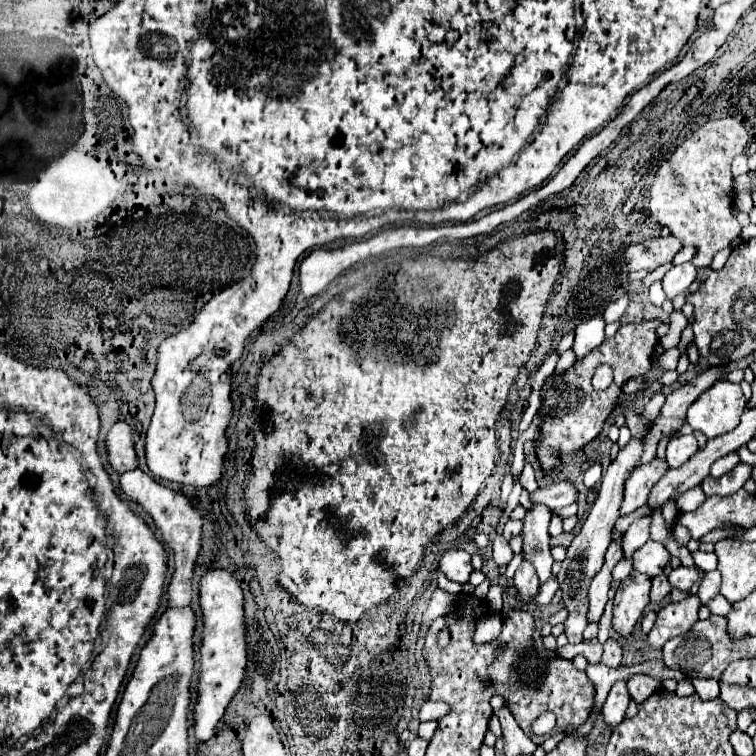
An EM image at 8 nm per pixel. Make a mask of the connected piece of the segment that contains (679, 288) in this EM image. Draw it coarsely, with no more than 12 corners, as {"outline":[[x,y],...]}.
{"outline":[[692,263],[674,265],[662,279],[674,299],[696,279]]}

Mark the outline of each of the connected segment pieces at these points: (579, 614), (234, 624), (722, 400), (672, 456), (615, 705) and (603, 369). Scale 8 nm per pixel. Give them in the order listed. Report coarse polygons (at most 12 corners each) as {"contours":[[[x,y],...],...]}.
{"contours":[[[630,443],[606,469],[596,503],[568,547],[560,581],[568,643],[588,625],[586,597],[640,457]],[[200,581],[198,741],[214,735],[246,675],[242,589]],[[720,379],[692,403],[686,421],[708,439],[734,429],[746,399]],[[694,435],[670,439],[666,461],[680,467],[698,449]],[[626,679],[610,689],[602,707],[608,727],[622,723],[630,693]],[[598,366],[592,378],[594,388],[607,388],[613,381],[610,366]]]}

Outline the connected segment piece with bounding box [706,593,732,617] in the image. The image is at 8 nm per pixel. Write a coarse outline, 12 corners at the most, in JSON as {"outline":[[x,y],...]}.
{"outline":[[716,593],[706,603],[712,615],[724,617],[732,605]]}

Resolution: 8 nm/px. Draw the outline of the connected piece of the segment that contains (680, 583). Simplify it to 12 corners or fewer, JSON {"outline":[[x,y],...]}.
{"outline":[[698,567],[672,569],[668,575],[672,587],[690,591],[700,579]]}

